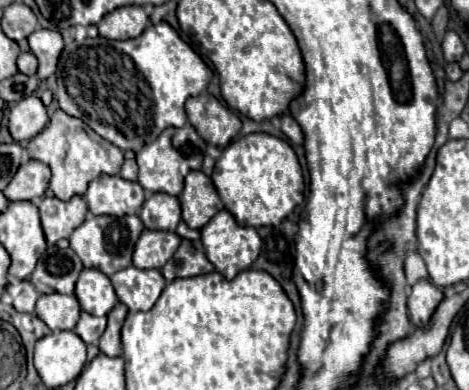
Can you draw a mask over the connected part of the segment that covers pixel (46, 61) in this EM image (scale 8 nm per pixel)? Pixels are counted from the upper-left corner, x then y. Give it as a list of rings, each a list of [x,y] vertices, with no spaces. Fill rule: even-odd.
[[[39,28],[39,30],[35,30],[27,40],[29,40],[31,52],[33,52],[33,54],[37,56],[37,60],[39,60],[37,76],[39,76],[41,80],[45,80],[47,76],[51,76],[51,74],[57,70],[57,62],[59,62],[61,50],[63,50],[63,38],[61,38],[61,34],[55,32],[55,30]]]

